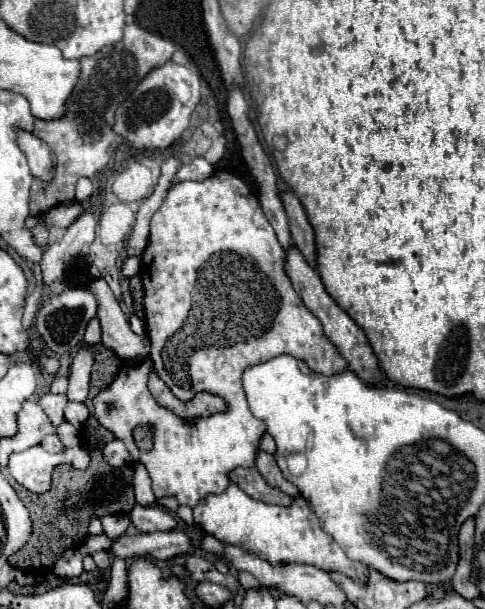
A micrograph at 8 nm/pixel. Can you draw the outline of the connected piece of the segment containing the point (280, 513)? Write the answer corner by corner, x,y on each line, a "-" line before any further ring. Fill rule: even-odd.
235,482
229,484
229,488
221,494
209,494
199,500
199,504
193,508
195,522
211,536
225,544
237,544
243,548
249,548
249,552
255,552
263,560
271,564
281,562
295,562
295,564
313,564
321,570
337,570
359,584
367,582
367,566
361,562
351,562
345,552
337,546
337,542
325,534
319,526
317,516
307,506
303,498
295,498
289,508
283,506
271,506
259,500
249,498
235,486

